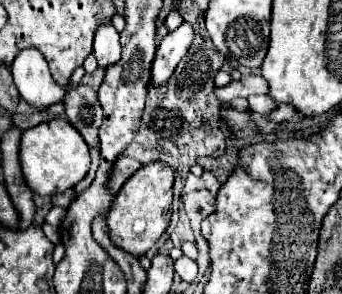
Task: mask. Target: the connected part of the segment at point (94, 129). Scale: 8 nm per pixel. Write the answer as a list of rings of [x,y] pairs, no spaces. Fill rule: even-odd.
[[[70,89],[64,99],[66,119],[68,123],[78,129],[84,137],[88,147],[100,149],[98,141],[98,127],[102,125],[102,107],[96,97],[78,97],[76,89]]]

